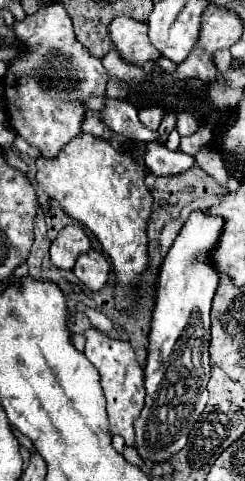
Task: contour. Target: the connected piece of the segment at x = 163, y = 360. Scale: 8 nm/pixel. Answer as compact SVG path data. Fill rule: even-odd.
M201 210L193 212L167 256L163 258L157 298L149 330L149 352L145 360L145 406L135 420L135 448L143 460L165 462L185 444L189 430L207 406L207 382L211 376L209 364L209 310L219 274L211 266L209 254L215 248L223 228L221 218L211 218Z

